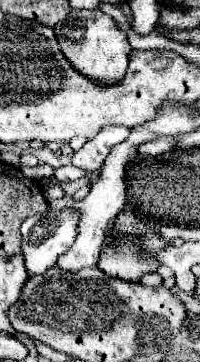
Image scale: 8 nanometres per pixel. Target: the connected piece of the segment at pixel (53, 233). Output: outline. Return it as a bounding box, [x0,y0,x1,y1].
[22,207,80,275]

